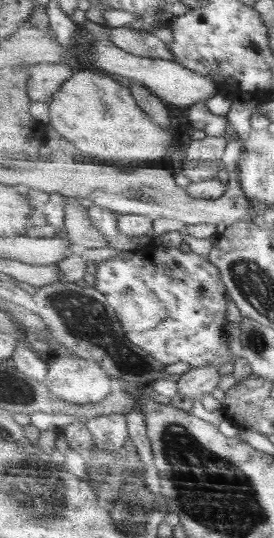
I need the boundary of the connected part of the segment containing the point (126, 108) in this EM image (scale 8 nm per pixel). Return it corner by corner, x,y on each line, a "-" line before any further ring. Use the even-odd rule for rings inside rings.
90,70
79,71
72,76
71,80
56,93
50,102
50,124
55,130
72,142
80,153
88,156
99,156
102,160
113,160
120,168
136,169
142,166
153,167
162,162
171,154
170,148
176,142
174,128
158,125
152,115
146,113
133,95
131,88
122,86
114,78
106,75
106,72
92,72

